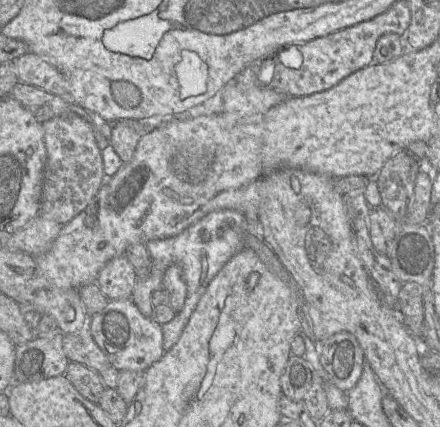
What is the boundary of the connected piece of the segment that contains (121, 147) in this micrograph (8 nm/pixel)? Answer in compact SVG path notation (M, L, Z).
M153 117L143 120L117 121L113 123L109 144L123 163L128 162L132 159L141 136L154 129L143 126L139 121L149 121L146 123L149 127L157 127L163 119L165 118Z

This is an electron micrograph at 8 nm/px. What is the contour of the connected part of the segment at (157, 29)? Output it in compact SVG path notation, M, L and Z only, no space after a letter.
M153 11L105 30L102 42L112 52L149 60L169 29L169 22L159 17L159 11Z

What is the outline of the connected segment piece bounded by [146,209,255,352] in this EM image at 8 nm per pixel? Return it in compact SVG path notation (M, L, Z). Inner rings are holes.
M221 209L207 214L176 236L154 239L146 243L155 267L166 270L172 264L180 266L187 285L187 297L183 309L171 321L162 325L164 352L169 351L178 342L208 285L223 266L244 248L244 236L248 233L255 231L242 212ZM203 230L211 232L210 241L202 240Z

